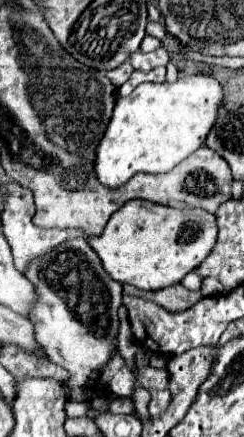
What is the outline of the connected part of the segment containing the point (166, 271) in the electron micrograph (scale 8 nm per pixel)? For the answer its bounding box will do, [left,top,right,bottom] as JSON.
[89,202,217,290]

